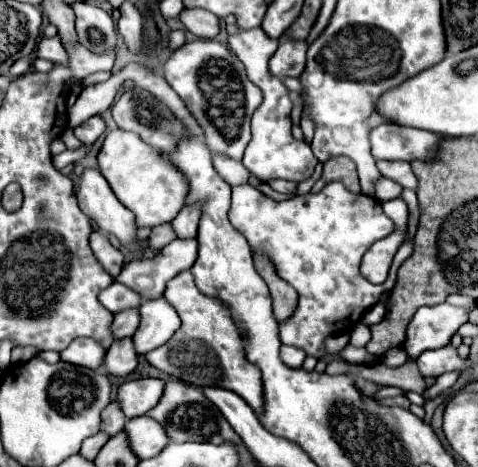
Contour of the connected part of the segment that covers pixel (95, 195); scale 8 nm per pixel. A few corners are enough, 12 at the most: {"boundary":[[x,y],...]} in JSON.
{"boundary":[[99,169],[77,179],[81,211],[133,253],[133,213],[117,201]]}

